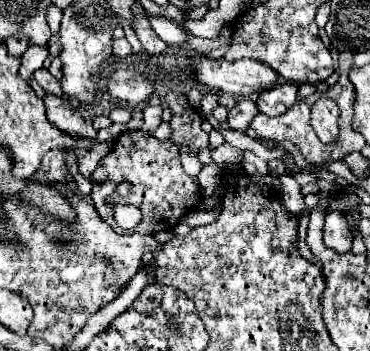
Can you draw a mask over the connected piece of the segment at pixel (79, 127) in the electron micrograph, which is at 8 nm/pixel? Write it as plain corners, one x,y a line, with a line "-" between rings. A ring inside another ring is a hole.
46,94
44,102
46,102
46,116
56,128
64,130
68,136
78,138
78,140
96,138
98,130
92,126
92,118
86,112
82,116
78,110
72,108
72,104
68,100
62,100
62,98
50,96
50,94

